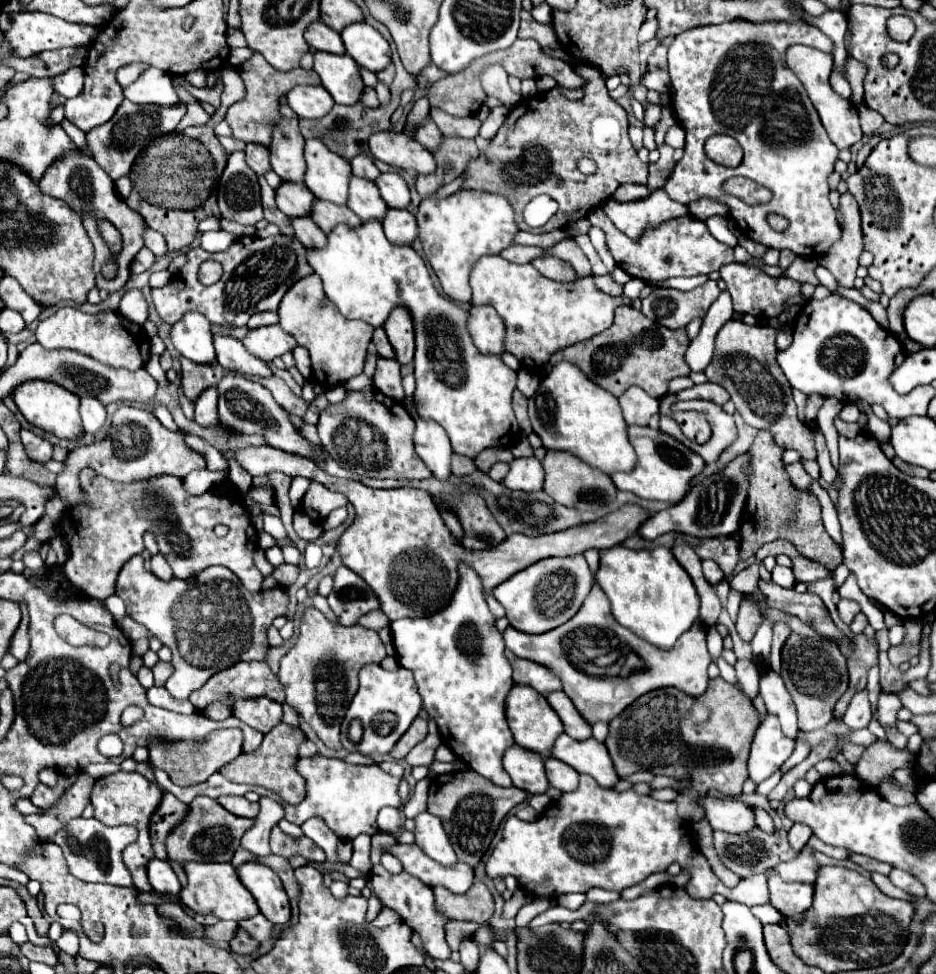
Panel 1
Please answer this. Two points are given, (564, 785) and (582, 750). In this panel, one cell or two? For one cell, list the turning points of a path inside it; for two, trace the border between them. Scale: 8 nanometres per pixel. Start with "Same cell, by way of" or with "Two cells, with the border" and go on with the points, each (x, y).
Two cells, with the border (550, 756), (562, 761), (562, 764), (570, 765), (570, 768), (575, 769), (580, 774)

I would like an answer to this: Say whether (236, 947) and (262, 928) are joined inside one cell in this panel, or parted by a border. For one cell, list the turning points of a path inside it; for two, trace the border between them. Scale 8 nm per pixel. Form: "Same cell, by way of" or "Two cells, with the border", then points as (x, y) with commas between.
Two cells, with the border (239, 928), (245, 929), (245, 931), (249, 933), (249, 935), (253, 937), (254, 940), (257, 940), (262, 944)

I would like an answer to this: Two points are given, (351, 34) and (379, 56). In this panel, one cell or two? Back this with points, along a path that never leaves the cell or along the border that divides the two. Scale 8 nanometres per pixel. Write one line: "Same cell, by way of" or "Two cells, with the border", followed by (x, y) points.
Same cell, by way of (364, 44)

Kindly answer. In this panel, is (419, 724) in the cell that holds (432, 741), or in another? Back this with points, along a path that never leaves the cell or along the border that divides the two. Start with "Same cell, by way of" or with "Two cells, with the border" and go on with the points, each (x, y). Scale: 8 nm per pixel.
Two cells, with the border (403, 762), (404, 758), (411, 752), (411, 749), (428, 735)

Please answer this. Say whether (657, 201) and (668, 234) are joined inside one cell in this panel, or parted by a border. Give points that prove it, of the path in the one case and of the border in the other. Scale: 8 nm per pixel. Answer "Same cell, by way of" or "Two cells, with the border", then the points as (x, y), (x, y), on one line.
Two cells, with the border (628, 237), (633, 241), (639, 242), (640, 238), (648, 230), (660, 227), (671, 219), (678, 219), (679, 217), (689, 215)

